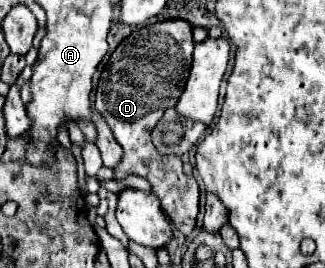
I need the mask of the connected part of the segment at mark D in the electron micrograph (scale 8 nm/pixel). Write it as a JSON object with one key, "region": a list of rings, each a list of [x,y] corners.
{"region":[[[164,20],[144,26],[118,44],[104,66],[96,88],[96,110],[124,150],[122,162],[114,168],[114,180],[124,180],[130,174],[146,178],[152,184],[152,192],[160,198],[162,208],[184,236],[196,226],[198,182],[194,176],[182,172],[182,160],[178,156],[164,156],[154,148],[150,132],[164,112],[176,106],[190,72],[192,50],[192,28],[186,20]]]}

